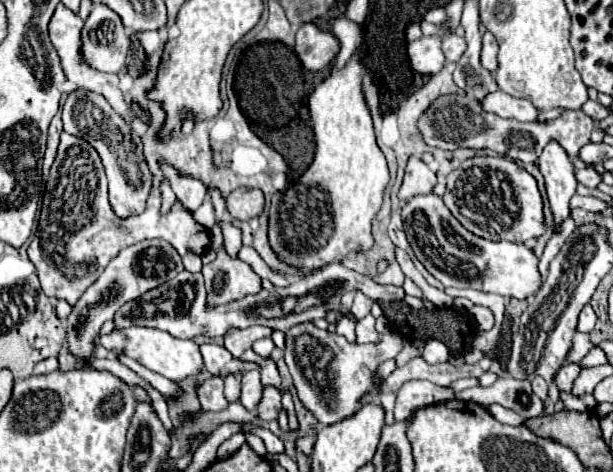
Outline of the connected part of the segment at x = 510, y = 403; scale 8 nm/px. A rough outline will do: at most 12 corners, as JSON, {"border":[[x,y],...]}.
{"border":[[498,377],[490,387],[456,393],[460,401],[500,403],[530,419],[544,413],[542,399],[524,379]]}

